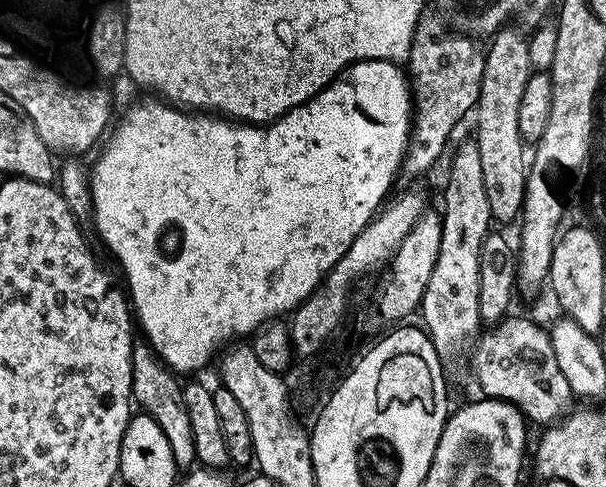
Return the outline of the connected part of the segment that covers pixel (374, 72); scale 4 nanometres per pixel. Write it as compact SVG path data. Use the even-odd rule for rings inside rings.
M359 60L355 64L350 64L344 73L338 76L329 87L324 88L319 95L308 100L305 104L299 104L296 108L289 109L280 118L274 119L277 121L270 128L252 128L249 124L232 124L229 120L212 120L209 116L188 116L187 113L180 112L177 108L164 108L163 105L156 104L153 100L147 101L146 104L135 105L122 118L121 125L117 128L117 133L110 138L109 145L105 148L105 153L98 158L97 165L92 165L91 168L91 187L93 190L91 220L97 223L97 232L101 235L102 242L113 251L114 258L121 263L121 268L125 271L126 278L129 279L127 292L131 297L132 307L135 309L136 323L139 325L140 331L141 328L145 331L144 339L153 347L154 352L173 369L174 373L193 372L196 368L203 367L217 351L220 353L226 346L237 342L232 342L232 340L237 340L240 336L246 336L246 338L252 337L262 326L281 318L284 312L289 314L296 310L317 289L317 285L321 283L323 277L340 262L345 251L353 245L354 238L365 229L367 218L372 217L382 207L383 201L390 195L389 187L392 186L397 172L399 176L399 169L402 167L405 159L405 148L409 144L409 134L411 131L411 84L407 79L406 73L402 69L400 72L397 68L400 67L391 60Z

